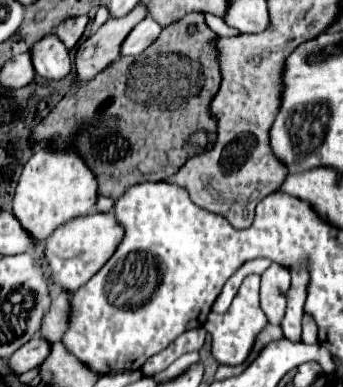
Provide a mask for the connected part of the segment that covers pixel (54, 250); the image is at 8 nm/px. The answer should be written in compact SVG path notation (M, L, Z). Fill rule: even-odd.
M91 213L57 227L57 231L53 231L53 235L45 241L45 257L49 259L55 283L59 283L65 291L77 291L111 259L123 239L123 233L125 229L117 223L113 213Z

